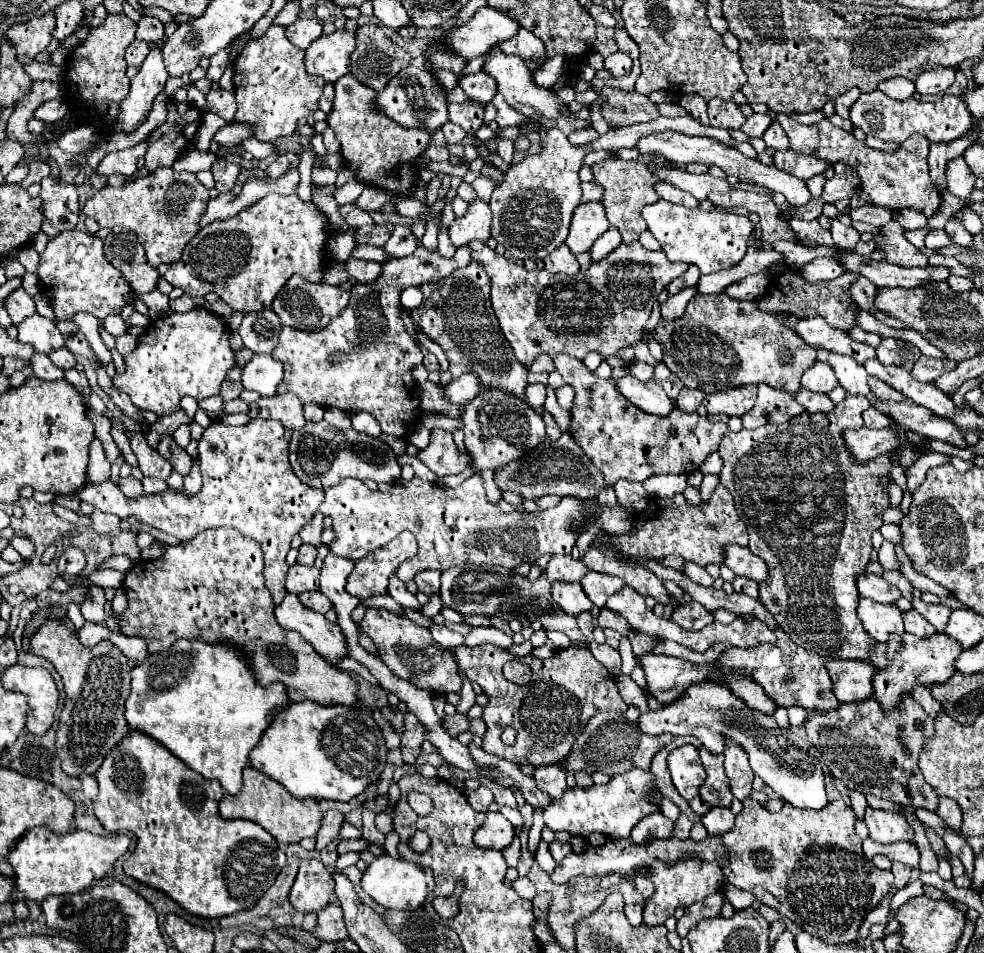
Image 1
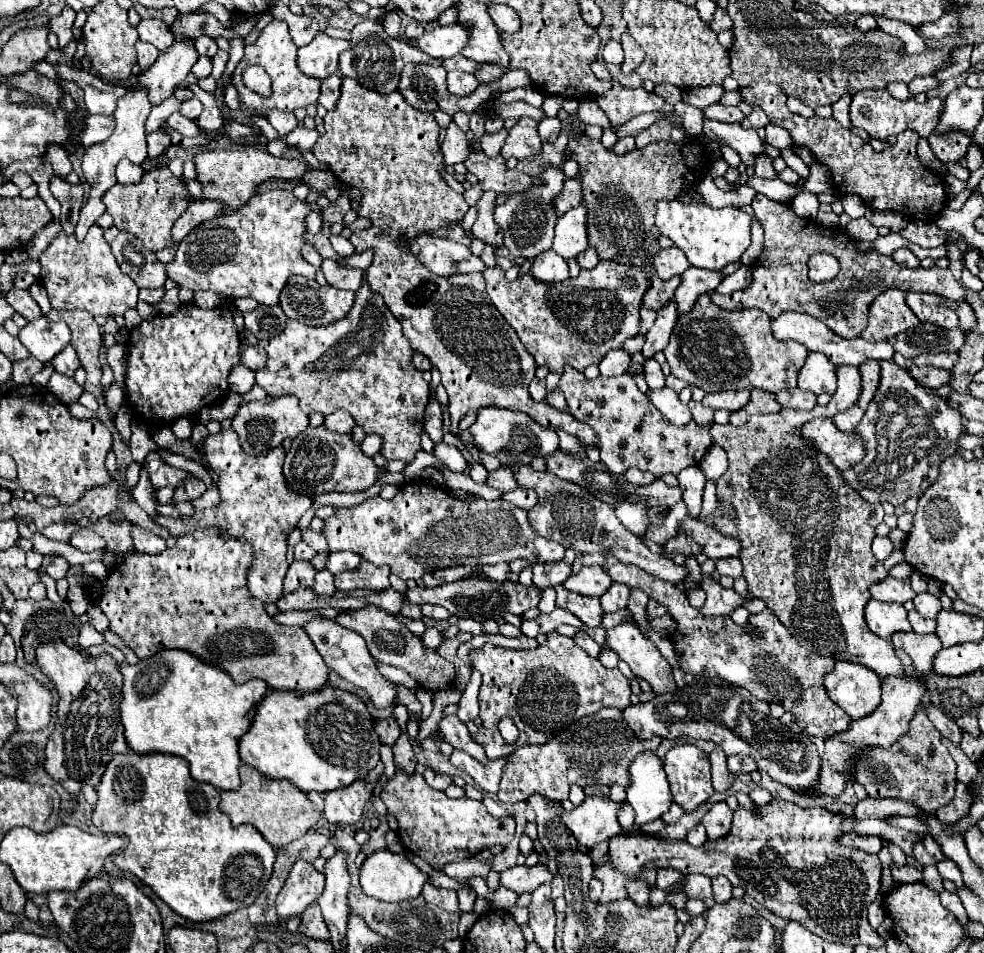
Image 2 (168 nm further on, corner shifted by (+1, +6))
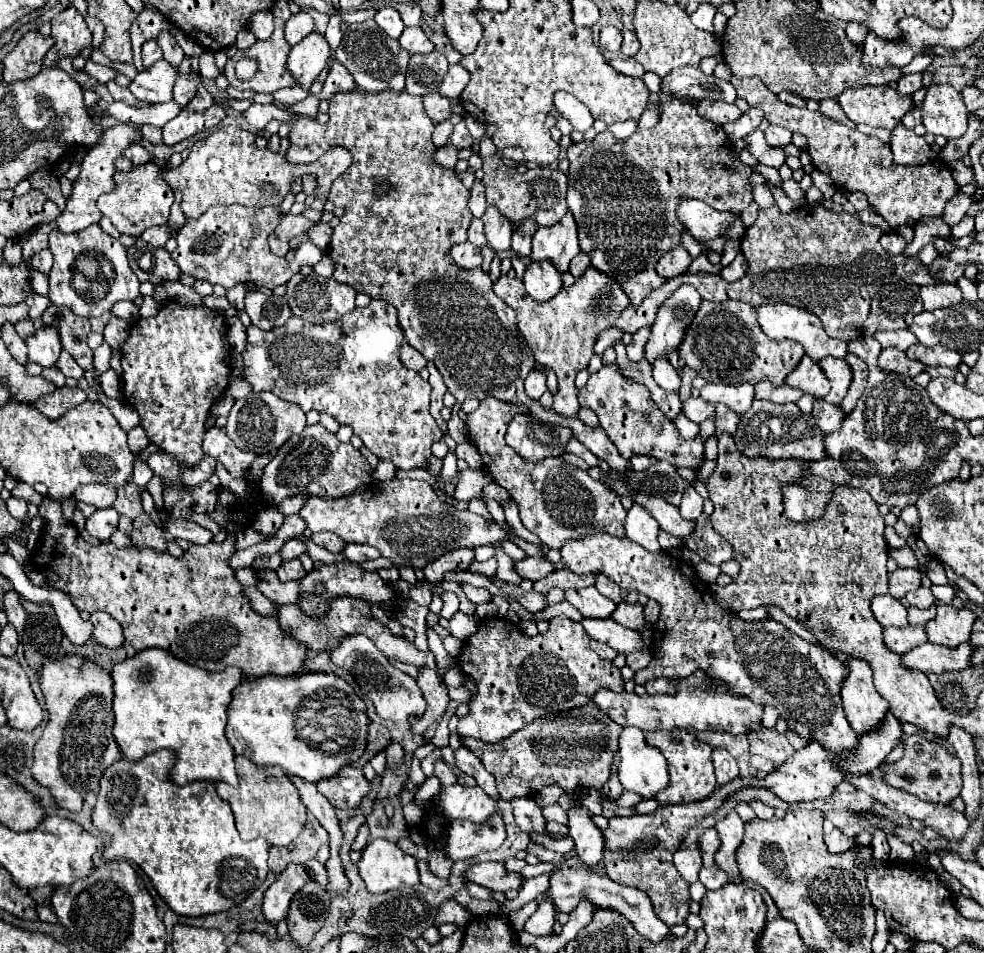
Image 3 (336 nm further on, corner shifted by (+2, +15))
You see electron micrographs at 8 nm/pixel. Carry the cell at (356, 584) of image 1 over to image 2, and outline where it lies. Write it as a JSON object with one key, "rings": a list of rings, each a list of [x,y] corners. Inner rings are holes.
{"rings":[[[363,562],[355,570],[347,570],[335,576],[335,588],[341,592],[367,588],[367,590],[387,590],[389,588],[389,566],[375,566],[371,562]]]}

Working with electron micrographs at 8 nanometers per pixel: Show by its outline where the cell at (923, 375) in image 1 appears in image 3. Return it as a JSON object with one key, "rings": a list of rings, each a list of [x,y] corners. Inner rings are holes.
{"rings":[[[912,345],[906,349],[906,355],[910,359],[916,359],[928,367],[934,365],[946,365],[946,367],[958,367],[962,363],[962,355],[958,351],[952,351],[948,347],[936,345],[936,347],[922,347],[922,345]]]}

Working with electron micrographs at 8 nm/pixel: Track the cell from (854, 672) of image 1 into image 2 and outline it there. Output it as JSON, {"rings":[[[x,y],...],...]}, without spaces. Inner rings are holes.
{"rings":[[[837,662],[833,672],[825,676],[825,688],[829,698],[841,706],[851,720],[865,718],[881,702],[879,676],[853,662]]]}

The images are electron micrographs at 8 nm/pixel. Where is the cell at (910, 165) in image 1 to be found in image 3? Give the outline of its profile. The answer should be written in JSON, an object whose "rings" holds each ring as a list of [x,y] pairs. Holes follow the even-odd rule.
{"rings":[[[732,77],[730,83],[736,87],[738,97],[746,99],[750,107],[760,107],[772,125],[782,125],[792,133],[802,133],[808,139],[808,153],[818,171],[828,171],[832,181],[842,191],[862,191],[868,197],[870,207],[882,215],[890,227],[918,223],[924,217],[942,215],[946,203],[958,193],[958,185],[944,163],[926,163],[918,167],[896,165],[888,145],[878,141],[874,135],[864,135],[858,129],[850,129],[820,111],[798,109],[782,103],[758,77]]]}

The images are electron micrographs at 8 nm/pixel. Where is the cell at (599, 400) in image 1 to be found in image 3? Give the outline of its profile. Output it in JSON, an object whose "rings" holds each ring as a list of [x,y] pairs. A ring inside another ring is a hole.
{"rings":[[[616,363],[604,365],[600,371],[592,373],[588,383],[580,389],[578,401],[596,413],[600,425],[626,461],[632,455],[648,455],[676,467],[694,467],[704,455],[704,443],[700,439],[684,439],[676,425],[654,405],[646,385],[624,377]]]}

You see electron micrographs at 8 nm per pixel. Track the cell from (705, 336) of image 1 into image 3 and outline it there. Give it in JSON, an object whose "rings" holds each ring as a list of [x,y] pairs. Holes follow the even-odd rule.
{"rings":[[[702,301],[692,323],[686,327],[684,339],[678,347],[678,357],[694,369],[708,383],[760,383],[770,379],[782,385],[786,375],[796,369],[804,355],[802,345],[790,339],[772,341],[758,325],[758,311],[742,301]]]}

